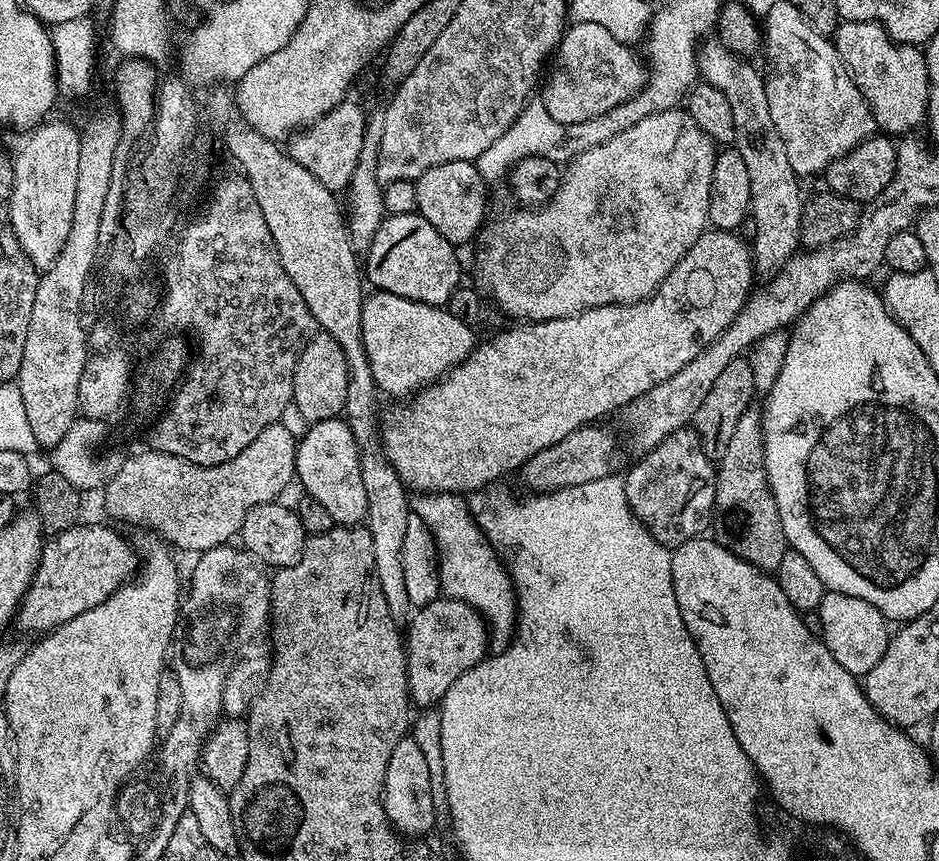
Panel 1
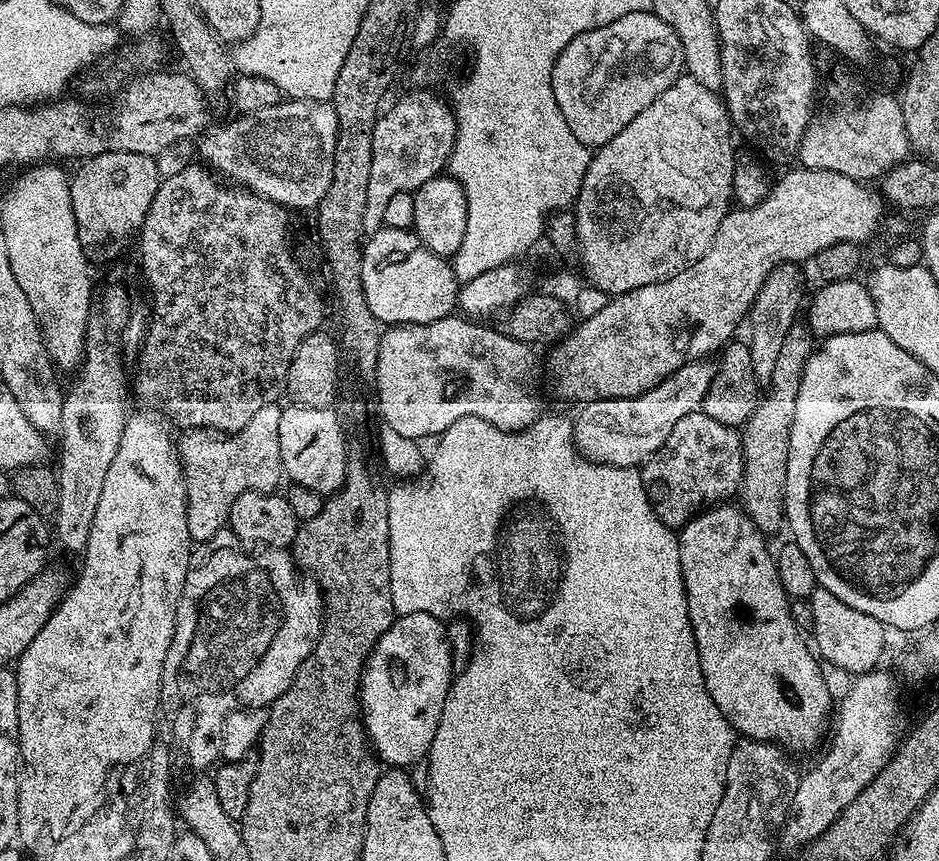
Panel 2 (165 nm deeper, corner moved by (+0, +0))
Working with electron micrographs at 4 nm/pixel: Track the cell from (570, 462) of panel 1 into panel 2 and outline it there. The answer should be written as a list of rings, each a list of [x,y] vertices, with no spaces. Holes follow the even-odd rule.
[[[703,359],[682,365],[650,390],[621,400],[590,400],[583,405],[580,417],[574,420],[574,439],[578,451],[596,464],[619,468],[636,468],[649,460],[670,438],[670,430],[686,414],[694,414],[704,407],[706,390],[714,382],[716,364]]]

